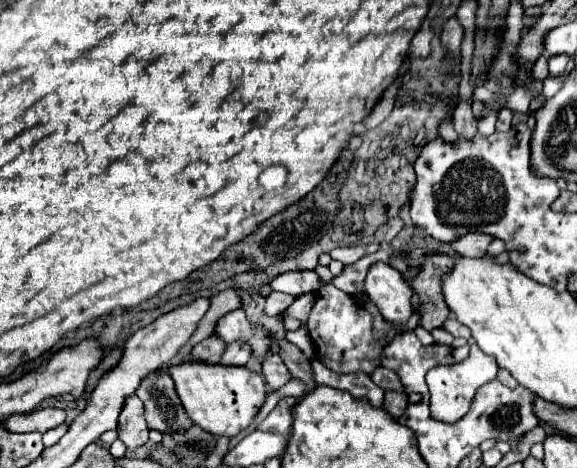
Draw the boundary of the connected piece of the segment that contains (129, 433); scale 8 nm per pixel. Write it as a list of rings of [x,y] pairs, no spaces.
[[[133,396],[125,402],[119,416],[119,440],[127,448],[139,448],[149,440],[149,428],[143,418],[143,402]]]

